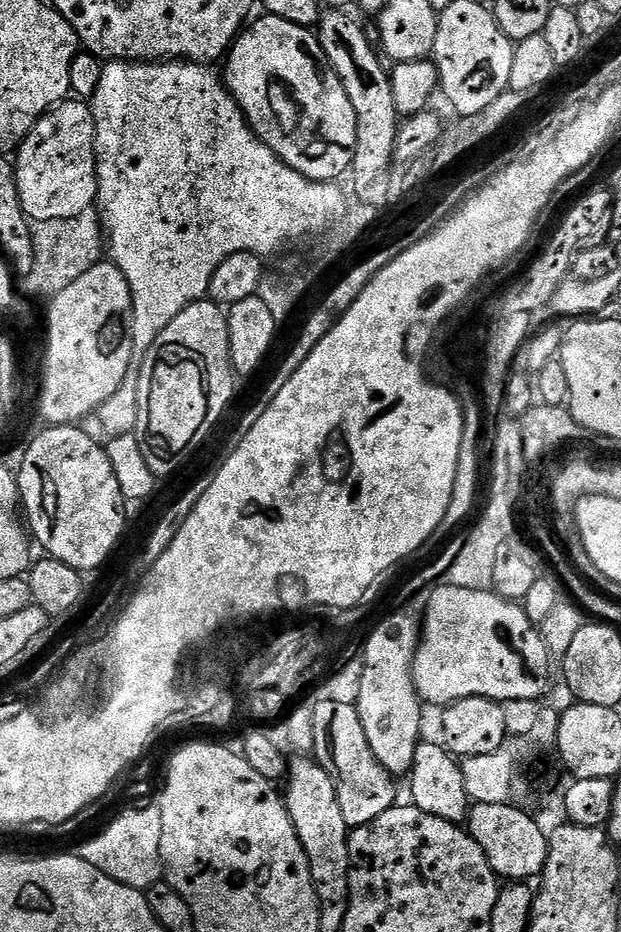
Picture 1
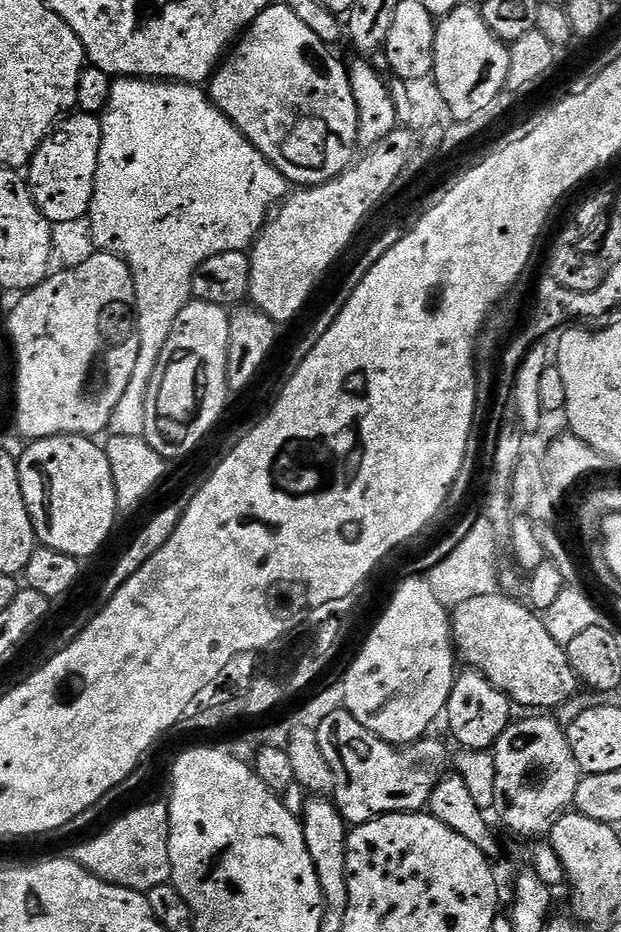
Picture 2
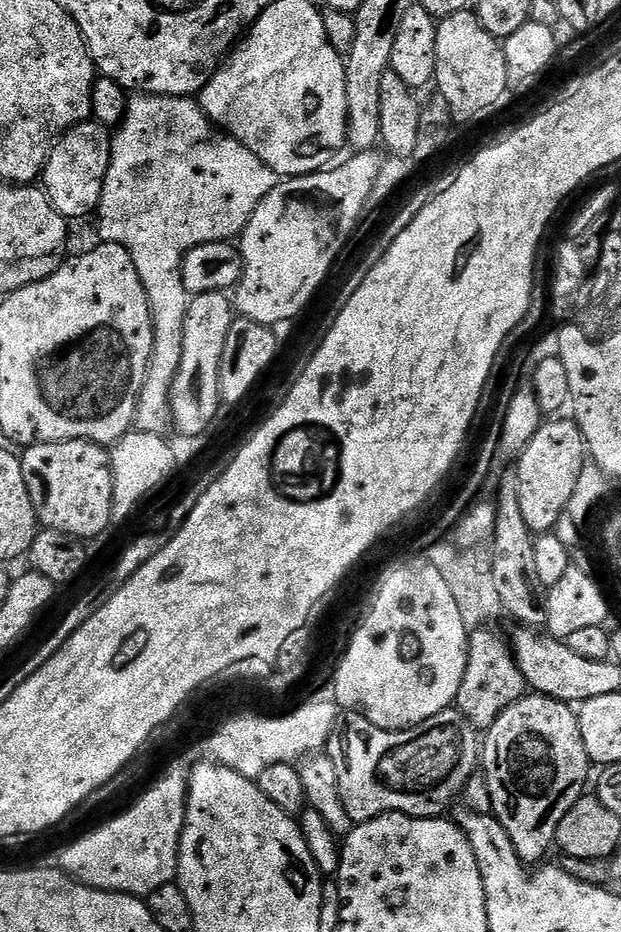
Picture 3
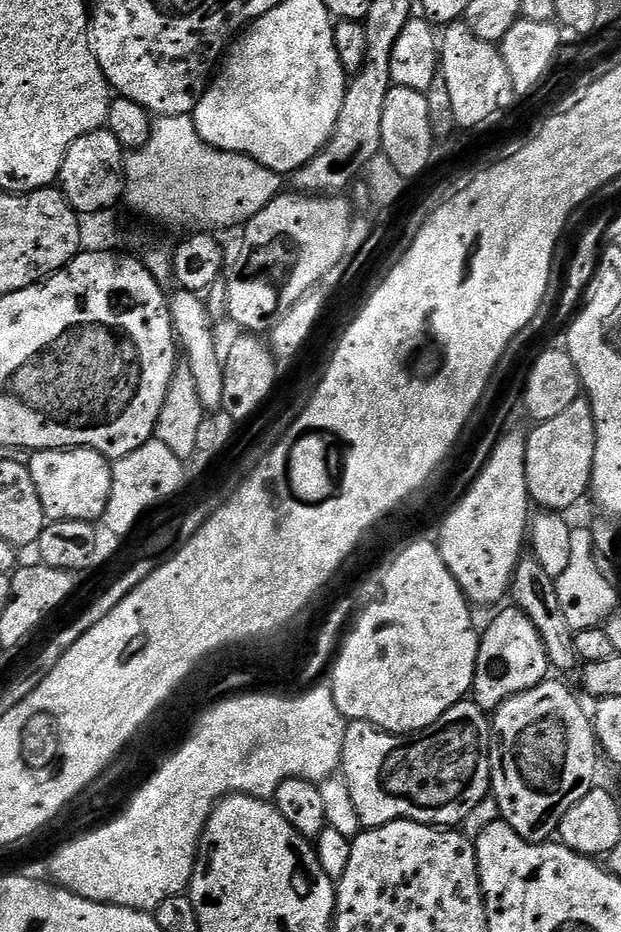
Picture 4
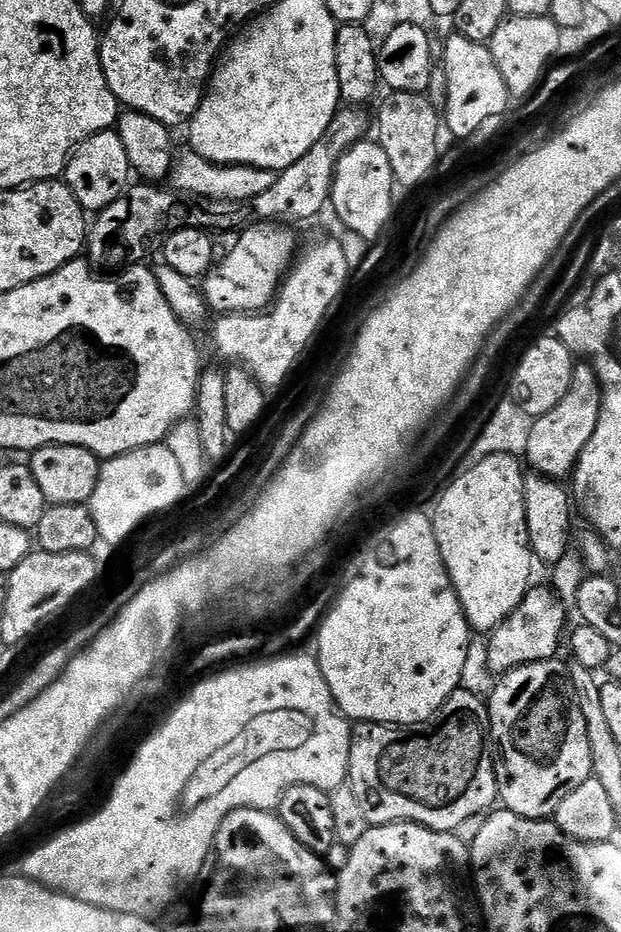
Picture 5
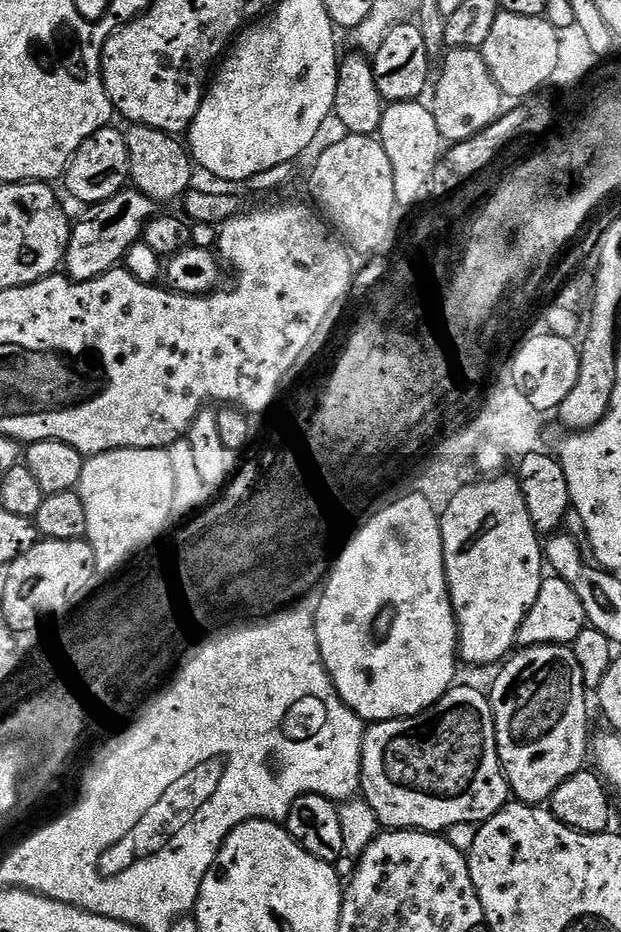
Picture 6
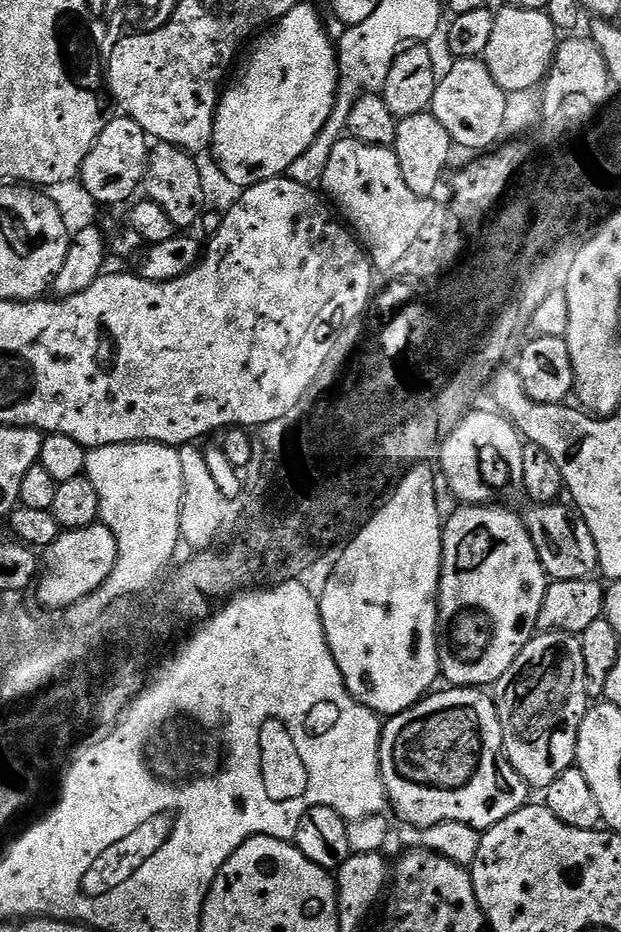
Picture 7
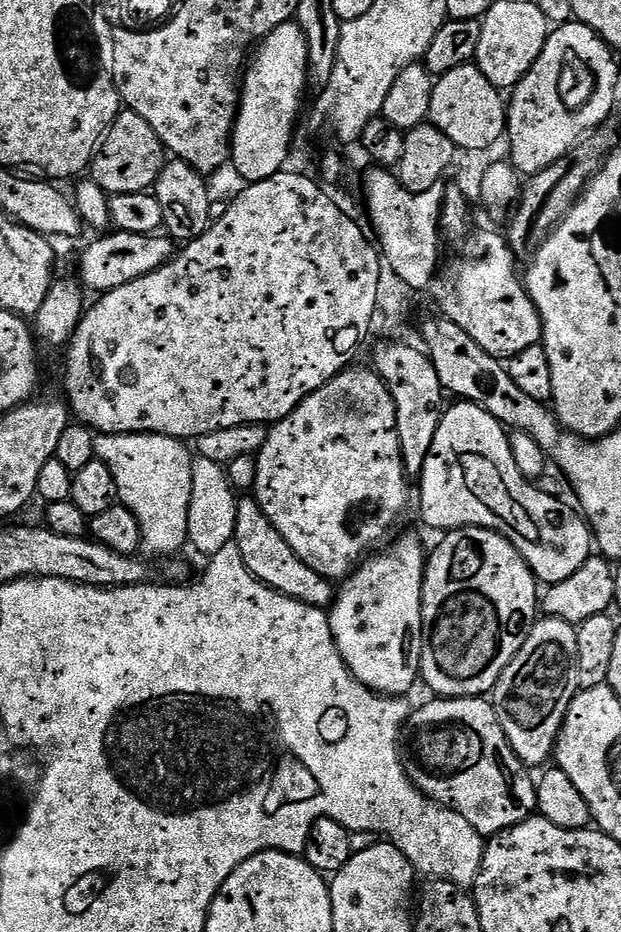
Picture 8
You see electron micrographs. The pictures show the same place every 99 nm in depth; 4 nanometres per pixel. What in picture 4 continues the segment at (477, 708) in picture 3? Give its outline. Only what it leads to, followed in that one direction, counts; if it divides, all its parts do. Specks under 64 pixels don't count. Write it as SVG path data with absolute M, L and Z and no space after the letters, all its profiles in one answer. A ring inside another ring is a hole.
M515 606L501 607L488 629L480 632L478 662L474 666L474 682L470 693L478 707L495 710L518 692L525 692L543 681L550 672L546 646L522 609Z

